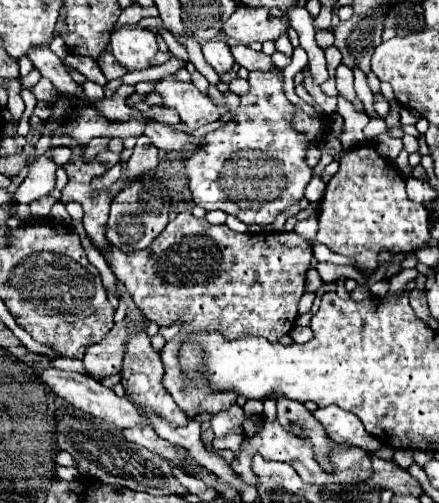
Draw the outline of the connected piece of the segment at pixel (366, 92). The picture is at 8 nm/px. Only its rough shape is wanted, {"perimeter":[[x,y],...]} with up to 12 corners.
{"perimeter":[[353,69],[354,89],[369,117],[378,116],[366,75]]}

